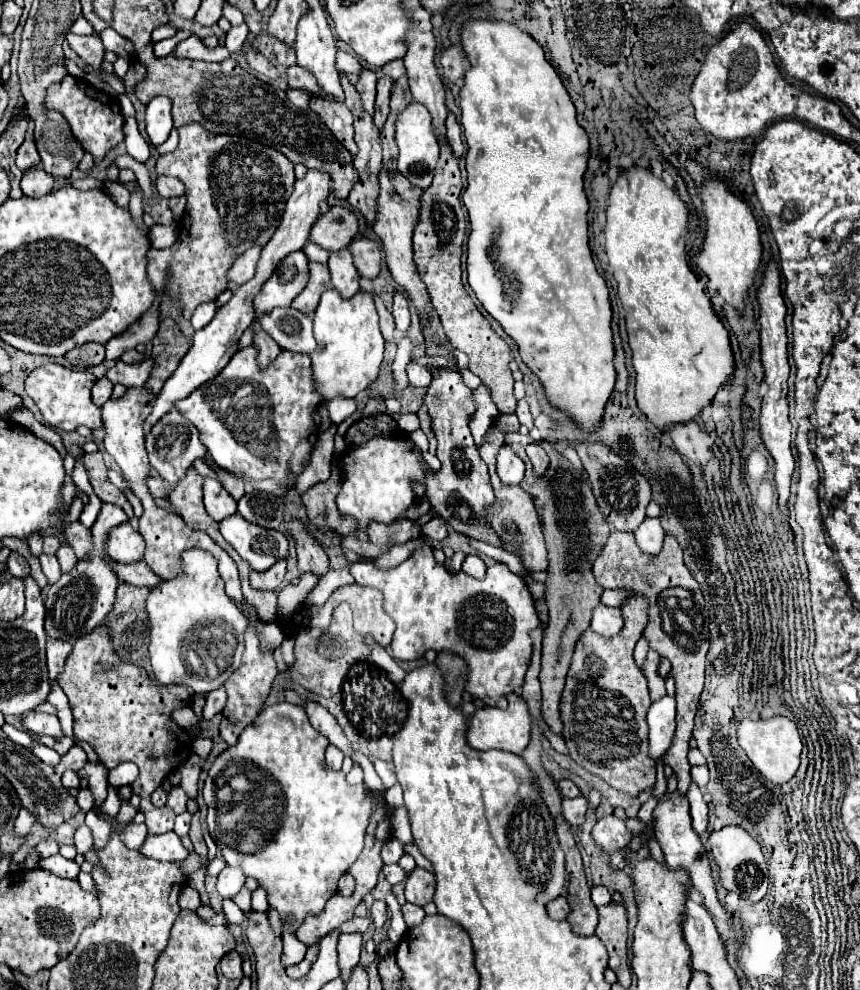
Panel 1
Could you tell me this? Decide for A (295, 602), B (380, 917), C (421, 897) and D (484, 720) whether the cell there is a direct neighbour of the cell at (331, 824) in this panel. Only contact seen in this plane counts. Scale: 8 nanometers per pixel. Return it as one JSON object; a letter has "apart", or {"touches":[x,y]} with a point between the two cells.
{"A":"apart","B":"apart","C":"apart","D":"apart"}

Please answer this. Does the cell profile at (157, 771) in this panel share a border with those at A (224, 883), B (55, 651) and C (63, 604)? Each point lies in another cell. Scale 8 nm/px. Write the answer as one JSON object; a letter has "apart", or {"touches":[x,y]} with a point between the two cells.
{"A":"apart","B":{"touches":[65,662]},"C":{"touches":[88,633]}}

